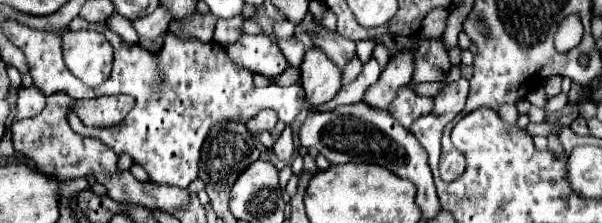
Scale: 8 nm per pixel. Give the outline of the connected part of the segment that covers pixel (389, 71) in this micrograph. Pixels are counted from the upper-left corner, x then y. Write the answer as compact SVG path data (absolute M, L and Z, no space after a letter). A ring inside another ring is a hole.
M400 51L392 55L388 65L384 67L380 79L370 85L370 89L364 95L364 101L368 105L376 105L378 109L388 109L388 105L394 101L400 87L408 85L412 79L414 69L414 57L412 51Z

